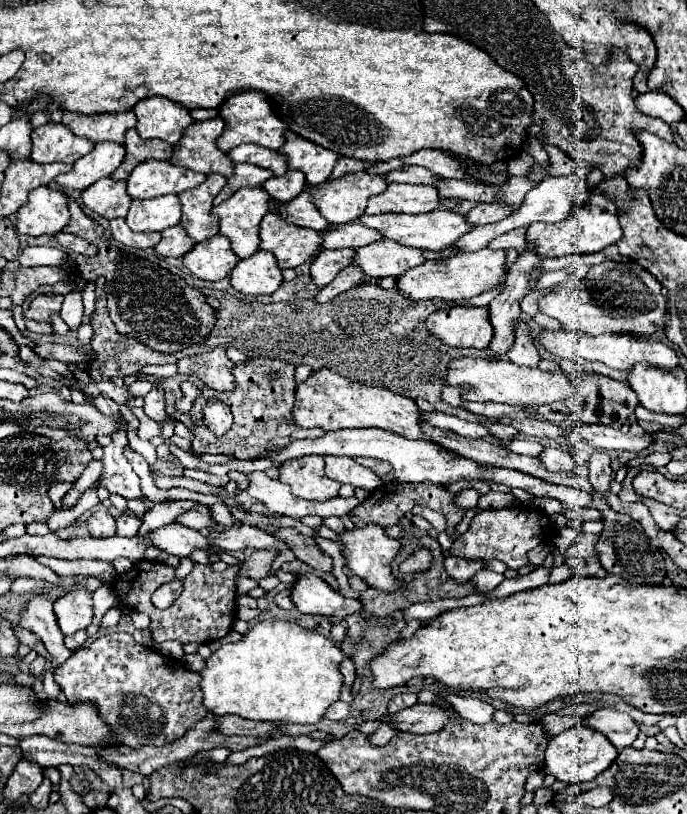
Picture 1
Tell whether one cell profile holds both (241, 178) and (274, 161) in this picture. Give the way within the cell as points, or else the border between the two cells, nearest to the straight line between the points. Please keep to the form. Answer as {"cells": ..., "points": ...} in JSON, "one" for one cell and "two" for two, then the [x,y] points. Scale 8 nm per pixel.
{"cells":"two","points":[[234,164],[249,163],[254,164],[255,166],[262,166],[263,168],[269,169],[270,173],[273,173],[274,175]]}

